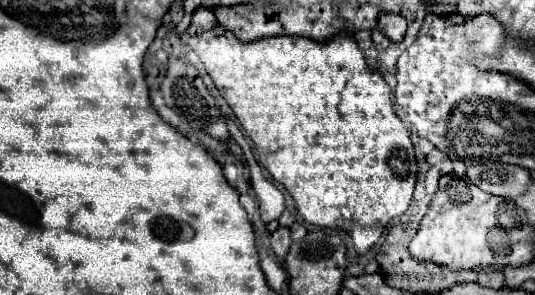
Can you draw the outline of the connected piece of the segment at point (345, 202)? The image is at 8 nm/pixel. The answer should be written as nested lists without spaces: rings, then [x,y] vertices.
[[[209,31],[209,33],[203,33],[199,36],[190,36],[184,32],[180,34],[180,38],[183,43],[187,43],[199,55],[209,77],[213,79],[213,83],[217,85],[217,89],[221,91],[221,95],[225,97],[225,101],[229,103],[229,107],[233,109],[237,119],[241,121],[247,135],[253,139],[253,143],[259,151],[259,163],[273,175],[273,179],[277,183],[281,183],[289,191],[289,195],[293,197],[293,203],[295,203],[299,215],[305,219],[305,223],[341,229],[341,231],[349,233],[353,239],[353,247],[355,247],[357,255],[365,255],[377,243],[385,225],[409,209],[411,199],[413,199],[413,187],[417,181],[415,151],[413,151],[413,145],[411,145],[411,139],[409,139],[409,133],[407,133],[403,121],[395,115],[391,89],[387,87],[387,83],[383,81],[383,77],[377,71],[367,67],[363,51],[357,47],[357,43],[353,41],[351,35],[337,35],[327,43],[315,43],[315,41],[305,39],[305,37],[287,37],[287,35],[243,43],[229,31],[223,31],[221,35]]]

